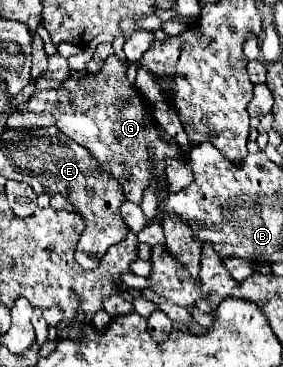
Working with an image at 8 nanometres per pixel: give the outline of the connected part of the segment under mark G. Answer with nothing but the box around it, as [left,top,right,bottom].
[26,36,182,204]

